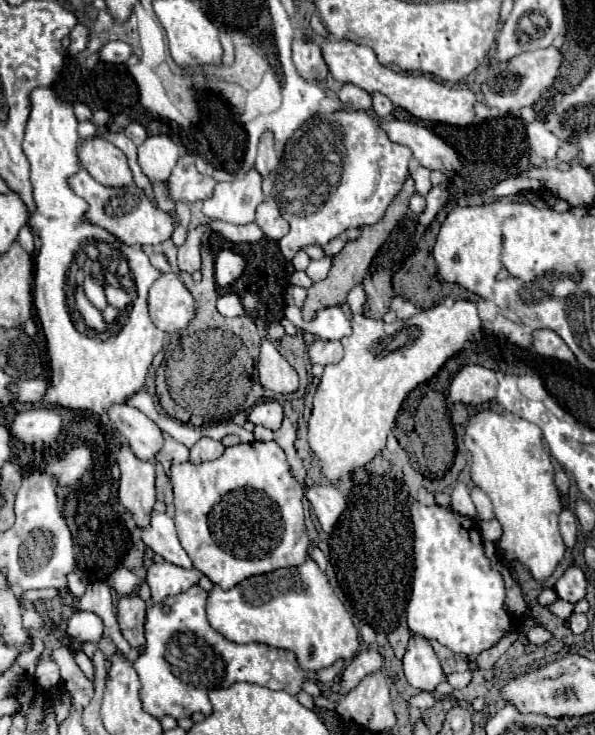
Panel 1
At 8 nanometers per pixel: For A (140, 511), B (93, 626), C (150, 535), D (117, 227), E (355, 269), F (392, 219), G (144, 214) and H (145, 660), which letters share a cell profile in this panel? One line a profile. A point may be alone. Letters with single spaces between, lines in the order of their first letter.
A
B
C
D G
E F
H

